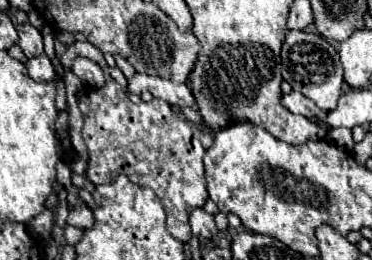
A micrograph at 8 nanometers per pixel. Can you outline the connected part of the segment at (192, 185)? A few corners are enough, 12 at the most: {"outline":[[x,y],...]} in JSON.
{"outline":[[111,77],[79,97],[87,179],[153,189],[189,241],[201,131]]}

